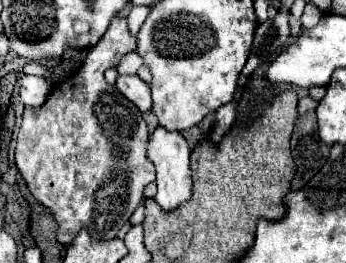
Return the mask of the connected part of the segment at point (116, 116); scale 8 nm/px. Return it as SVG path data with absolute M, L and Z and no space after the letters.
M116 17L104 37L88 51L78 73L68 83L64 81L56 85L44 105L24 111L22 125L18 131L16 167L24 177L30 193L46 209L50 209L50 213L58 221L56 241L64 247L74 241L80 229L88 229L88 233L92 233L92 239L96 241L114 239L118 229L140 205L144 187L156 179L154 165L146 155L150 133L146 121L142 119L142 113L104 79L104 71L108 67L116 67L118 61L134 49L136 37L128 33L126 19Z

